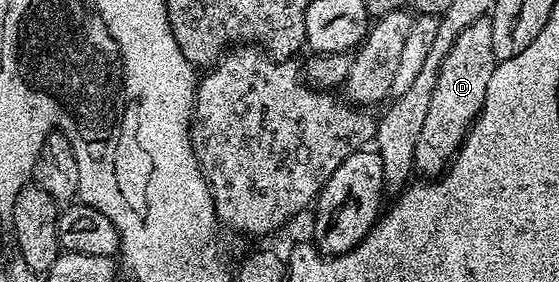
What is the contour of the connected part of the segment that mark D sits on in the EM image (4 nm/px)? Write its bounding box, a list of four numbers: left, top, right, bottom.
[414,16,498,178]

